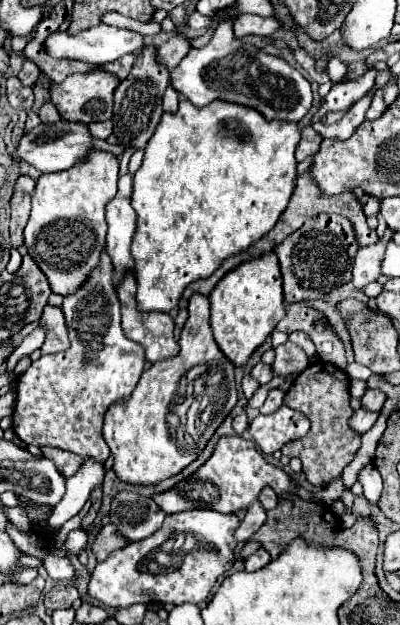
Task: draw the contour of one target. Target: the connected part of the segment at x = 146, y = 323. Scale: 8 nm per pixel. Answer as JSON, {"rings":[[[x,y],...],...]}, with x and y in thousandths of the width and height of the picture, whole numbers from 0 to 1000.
{"rings":[[[315,438],[315,445],[305,448],[300,461],[295,461],[295,477],[300,477],[300,490],[305,490],[305,528],[315,534],[315,541],[345,547],[360,563],[365,563],[365,576],[370,579],[400,579],[415,573],[435,573],[445,566],[445,547],[435,544],[435,512],[410,502],[410,499],[345,499],[340,496],[340,445],[335,438]]]}

